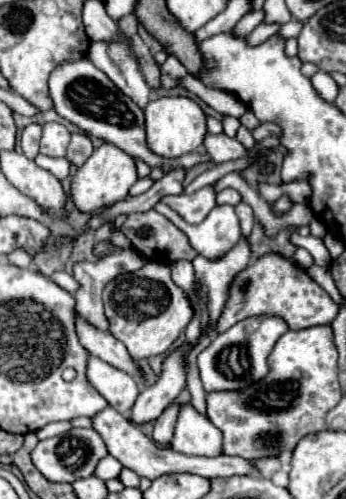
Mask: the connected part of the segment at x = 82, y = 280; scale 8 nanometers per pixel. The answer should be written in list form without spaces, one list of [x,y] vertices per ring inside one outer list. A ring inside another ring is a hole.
[[[126,249],[119,251],[118,253],[107,255],[97,261],[80,261],[80,263],[74,263],[74,279],[78,281],[78,291],[74,293],[74,301],[76,301],[76,311],[80,315],[84,315],[92,325],[98,325],[98,329],[106,329],[108,331],[108,321],[106,321],[106,315],[104,315],[104,305],[100,301],[100,295],[102,295],[102,289],[108,281],[112,281],[112,277],[125,273],[132,273],[132,271],[138,271],[142,265],[146,263],[146,259],[138,253],[138,251],[132,251],[132,249]]]

